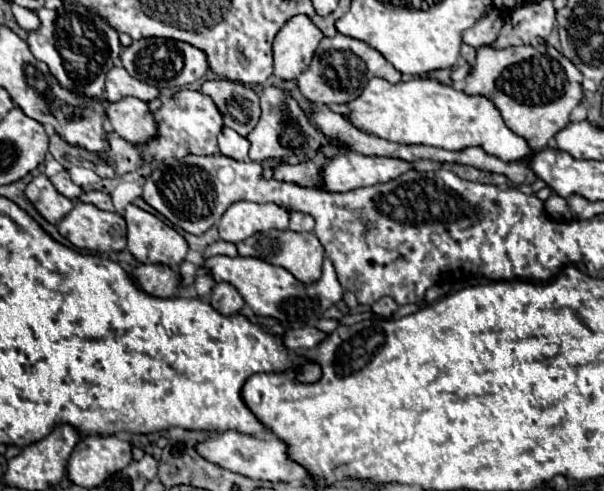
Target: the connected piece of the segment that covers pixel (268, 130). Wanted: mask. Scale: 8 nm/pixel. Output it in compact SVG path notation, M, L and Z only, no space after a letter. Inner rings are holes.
M263 86L261 94L261 118L257 126L247 134L247 140L251 142L249 158L255 162L267 160L267 158L283 158L283 156L309 156L313 154L325 140L321 132L311 124L307 114L301 110L297 100L283 88L277 86Z

